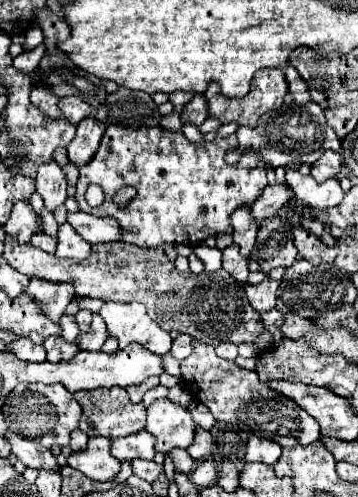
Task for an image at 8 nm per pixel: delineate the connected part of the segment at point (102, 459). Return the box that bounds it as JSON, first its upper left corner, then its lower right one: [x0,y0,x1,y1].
[68,438,120,480]

